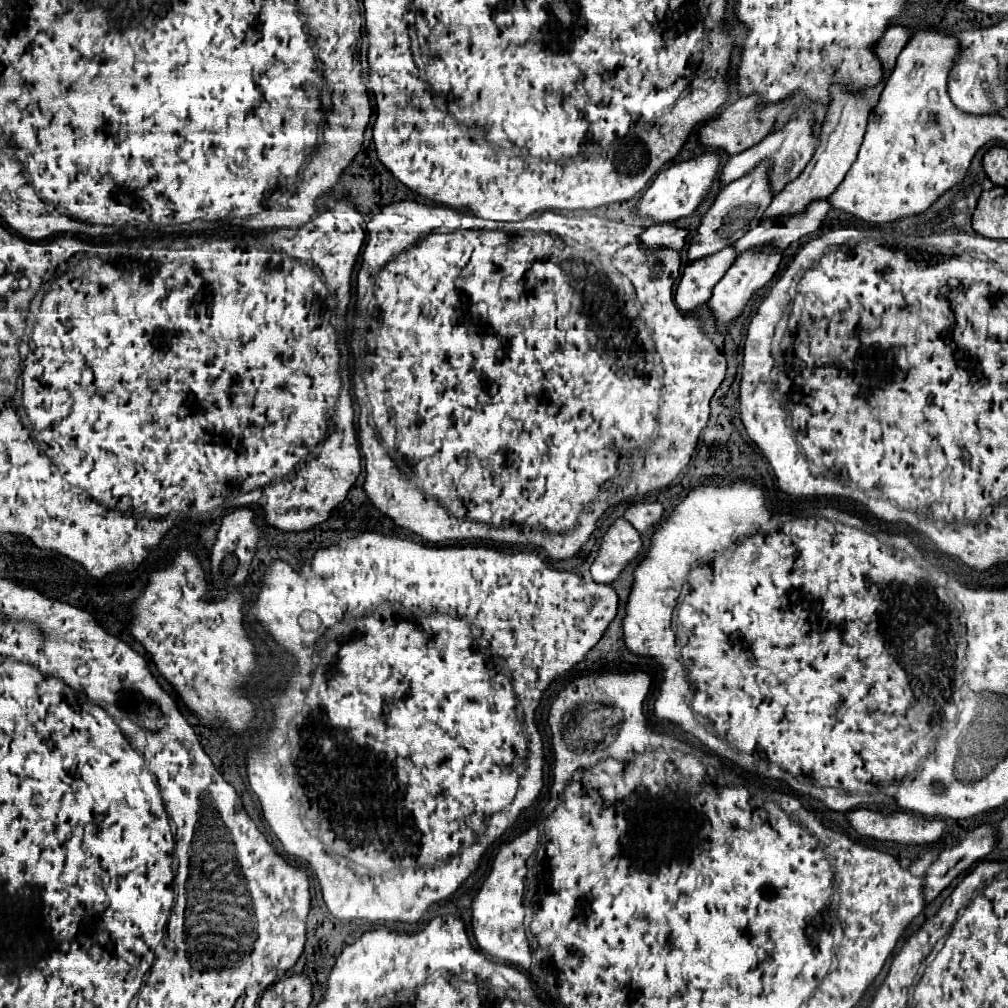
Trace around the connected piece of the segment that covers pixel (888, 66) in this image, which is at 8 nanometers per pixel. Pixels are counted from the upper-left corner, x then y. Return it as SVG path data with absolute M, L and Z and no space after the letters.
M892 26L886 30L884 34L884 40L878 44L876 52L884 64L884 76L888 78L888 74L894 70L894 64L896 64L896 56L902 52L902 48L906 46L908 42L908 36L910 32L902 26Z

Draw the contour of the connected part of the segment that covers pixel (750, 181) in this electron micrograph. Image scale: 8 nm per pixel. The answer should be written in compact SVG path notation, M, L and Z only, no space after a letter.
M766 162L760 164L756 170L752 170L750 174L742 176L740 180L722 188L714 204L710 206L710 210L700 218L696 236L692 236L690 240L688 264L692 264L698 258L706 258L712 252L720 252L726 246L732 246L738 238L742 238L750 228L754 228L760 222L770 200L772 200L772 194L768 186L768 164Z

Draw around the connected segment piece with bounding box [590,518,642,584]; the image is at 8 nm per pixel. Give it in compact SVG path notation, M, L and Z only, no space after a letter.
M616 518L614 524L604 532L598 556L590 566L592 580L600 584L610 584L614 578L618 578L622 568L636 558L640 550L640 534L630 528L624 518Z

